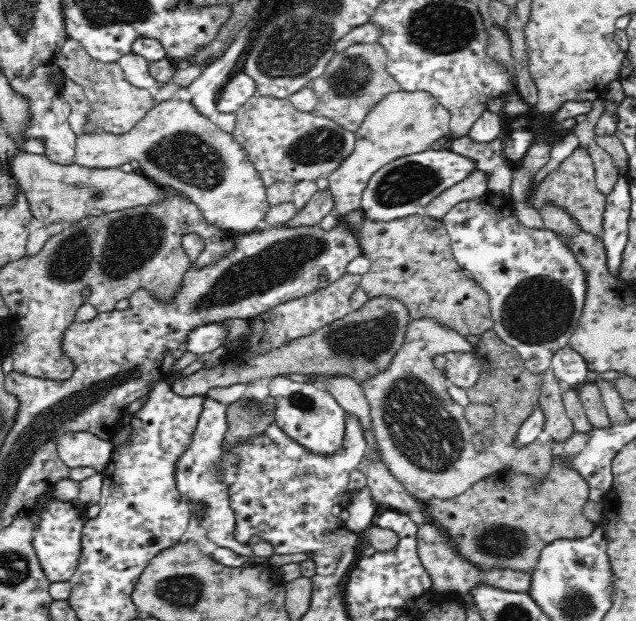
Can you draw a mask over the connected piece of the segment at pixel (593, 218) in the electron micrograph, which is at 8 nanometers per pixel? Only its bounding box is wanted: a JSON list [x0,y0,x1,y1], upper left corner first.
[531,149,606,238]

